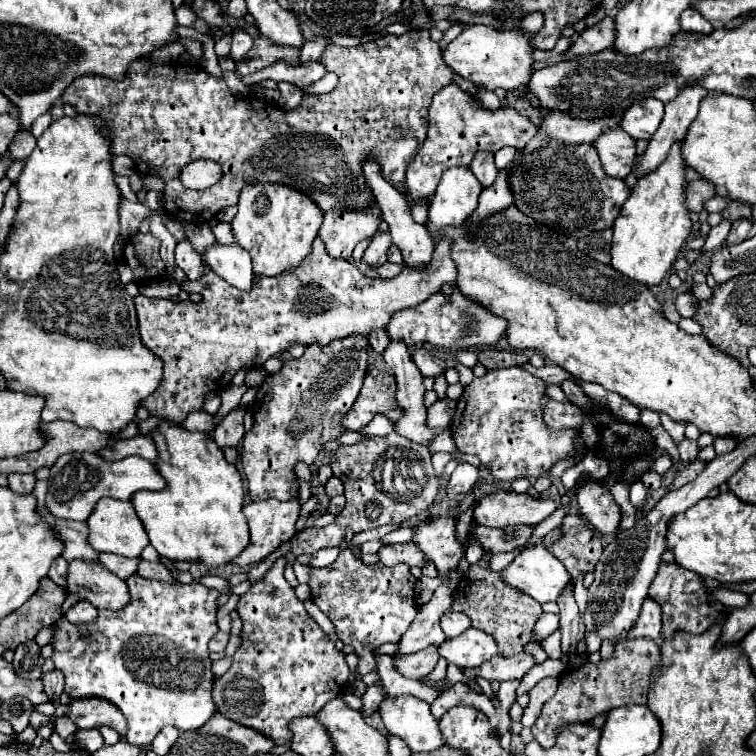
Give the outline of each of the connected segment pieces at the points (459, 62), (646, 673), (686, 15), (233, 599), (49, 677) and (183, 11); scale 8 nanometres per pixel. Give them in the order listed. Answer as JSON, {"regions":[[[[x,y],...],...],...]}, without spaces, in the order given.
{"regions":[[[[467,26],[453,42],[449,42],[443,52],[445,64],[471,82],[485,84],[487,90],[503,88],[507,92],[523,88],[529,84],[533,74],[533,42],[529,42],[531,34],[523,32],[503,32],[491,26]]],[[[633,638],[617,642],[613,656],[607,660],[571,668],[559,678],[555,696],[543,704],[541,716],[531,726],[535,740],[543,748],[551,748],[555,744],[555,730],[565,722],[591,722],[597,714],[605,714],[625,704],[647,704],[651,670],[659,662],[659,646],[651,638]]],[[[687,8],[687,10],[681,14],[679,22],[681,22],[681,30],[683,30],[683,32],[709,34],[709,32],[713,30],[713,26],[711,26],[705,18],[701,18],[699,12],[695,12],[695,10],[691,10],[691,8]]],[[[230,594],[227,603],[218,609],[217,624],[221,632],[224,633],[230,632],[232,621],[230,613],[235,610],[239,599],[240,599],[239,595]]],[[[53,670],[53,672],[47,672],[43,674],[43,686],[45,686],[45,694],[49,696],[51,702],[57,702],[61,692],[63,692],[63,674],[61,670]]],[[[182,4],[175,10],[175,18],[179,25],[193,27],[194,19],[197,18],[197,15],[192,11],[192,9]]]]}

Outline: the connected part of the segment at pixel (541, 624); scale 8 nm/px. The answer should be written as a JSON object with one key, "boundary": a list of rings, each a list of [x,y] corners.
{"boundary":[[[541,614],[541,618],[537,620],[533,634],[535,634],[535,642],[541,644],[547,636],[551,636],[555,630],[559,628],[559,618],[557,614]]]}

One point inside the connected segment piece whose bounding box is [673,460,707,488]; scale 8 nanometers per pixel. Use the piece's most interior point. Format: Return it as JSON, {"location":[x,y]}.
{"location":[691,471]}

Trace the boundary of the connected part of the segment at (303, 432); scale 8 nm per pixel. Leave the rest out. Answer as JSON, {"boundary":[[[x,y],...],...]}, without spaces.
{"boundary":[[[351,334],[349,338],[337,338],[337,342],[331,342],[329,346],[307,346],[301,358],[283,362],[283,368],[277,374],[265,378],[253,402],[255,424],[243,438],[243,472],[247,476],[249,482],[247,490],[253,502],[267,498],[289,500],[297,496],[297,488],[293,484],[295,478],[293,464],[297,460],[311,464],[317,458],[323,444],[337,442],[339,436],[347,432],[345,426],[341,426],[341,418],[345,418],[345,414],[351,410],[353,402],[357,400],[357,394],[363,386],[369,366],[367,358],[369,358],[367,338],[361,338],[361,334]]]}

